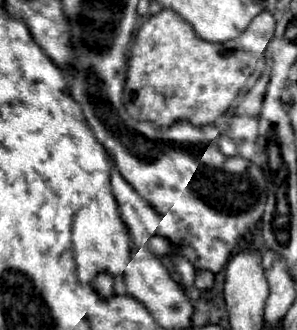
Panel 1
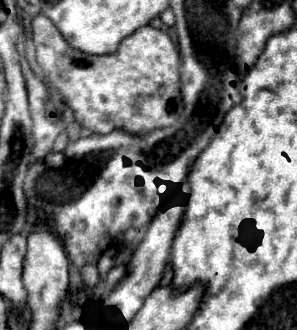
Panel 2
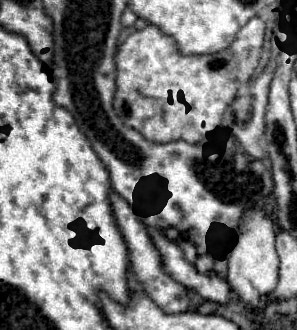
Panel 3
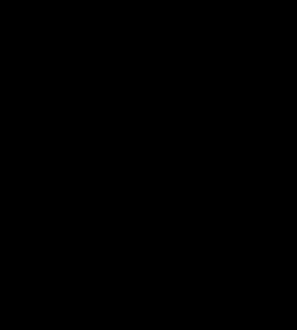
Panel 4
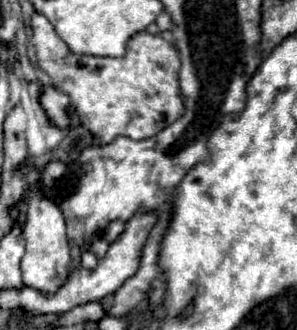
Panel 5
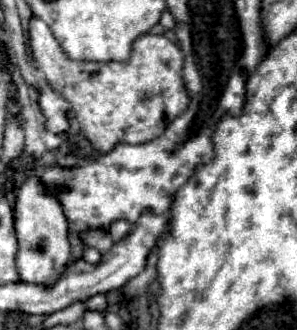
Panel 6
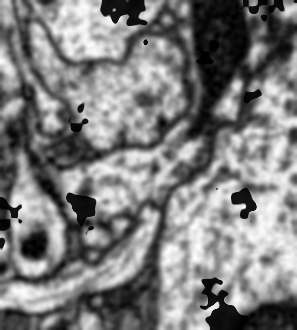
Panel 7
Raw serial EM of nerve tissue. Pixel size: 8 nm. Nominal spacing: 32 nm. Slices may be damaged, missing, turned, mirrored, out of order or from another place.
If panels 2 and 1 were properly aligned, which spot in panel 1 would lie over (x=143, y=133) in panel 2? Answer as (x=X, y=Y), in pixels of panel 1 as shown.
(x=157, y=127)

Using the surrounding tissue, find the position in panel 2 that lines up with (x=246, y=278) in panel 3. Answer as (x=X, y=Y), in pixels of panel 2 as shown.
(x=52, y=279)

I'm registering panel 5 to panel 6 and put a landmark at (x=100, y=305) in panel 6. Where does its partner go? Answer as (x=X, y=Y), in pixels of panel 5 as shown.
(x=98, y=310)

